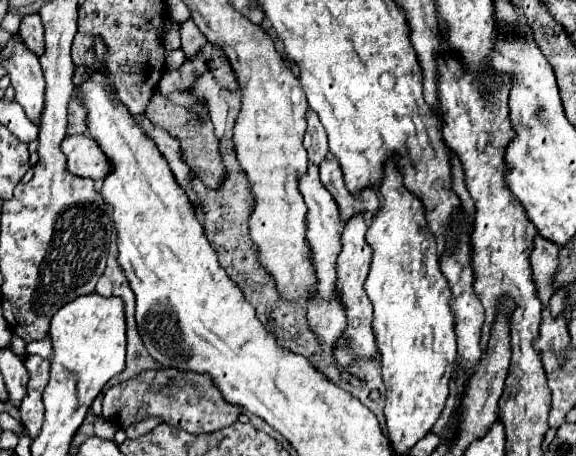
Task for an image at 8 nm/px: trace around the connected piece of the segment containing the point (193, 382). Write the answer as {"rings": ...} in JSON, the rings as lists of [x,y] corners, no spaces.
{"rings":[[[161,368],[141,372],[137,378],[129,378],[127,382],[121,382],[105,392],[103,418],[107,422],[125,430],[131,424],[145,420],[145,416],[161,416],[169,426],[181,428],[189,434],[203,434],[217,432],[235,424],[241,416],[241,410],[225,402],[219,388],[209,376],[195,372],[179,372],[175,368]]]}

